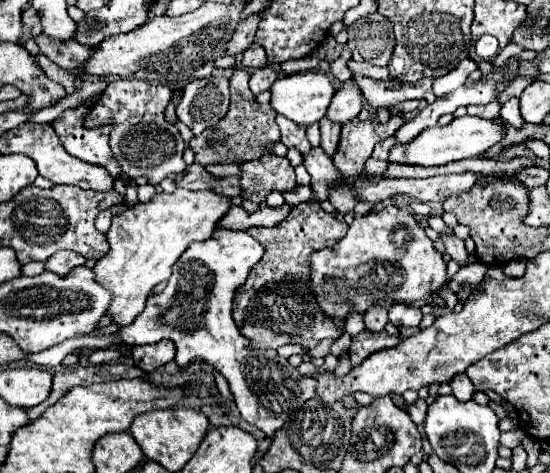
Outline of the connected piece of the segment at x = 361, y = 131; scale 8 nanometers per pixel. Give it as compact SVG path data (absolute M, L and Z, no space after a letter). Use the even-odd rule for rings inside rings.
M392 110L390 120L384 124L358 118L346 122L342 126L338 150L332 158L334 166L342 172L346 180L354 180L364 170L364 162L372 154L376 142L392 136L400 128L400 124L404 124L404 118L398 110Z

